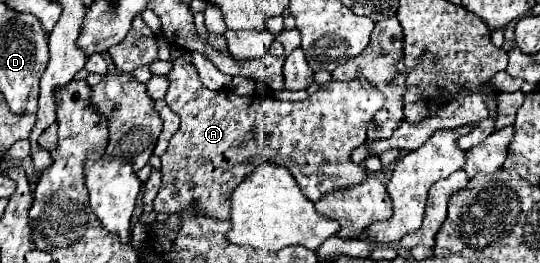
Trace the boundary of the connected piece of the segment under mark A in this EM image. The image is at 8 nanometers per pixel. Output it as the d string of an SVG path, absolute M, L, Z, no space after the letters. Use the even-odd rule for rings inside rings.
M182 57L173 62L173 68L166 75L168 79L168 91L164 101L168 107L182 119L180 129L170 139L170 145L166 153L162 155L162 187L154 199L154 211L156 213L180 213L190 207L190 203L196 201L196 213L216 217L216 219L228 219L228 201L232 195L232 187L240 183L254 167L262 163L274 163L280 167L286 167L294 179L300 185L300 191L310 201L320 201L322 195L340 189L350 187L366 179L366 169L350 161L350 151L360 147L366 141L366 129L368 123L374 119L376 111L384 105L384 95L368 83L368 79L352 79L352 81L328 81L326 85L320 85L316 93L312 93L308 99L298 103L278 101L274 97L260 97L260 95L246 95L240 97L232 93L230 89L212 91L204 87L198 79L198 73L192 71L192 63L188 63Z

